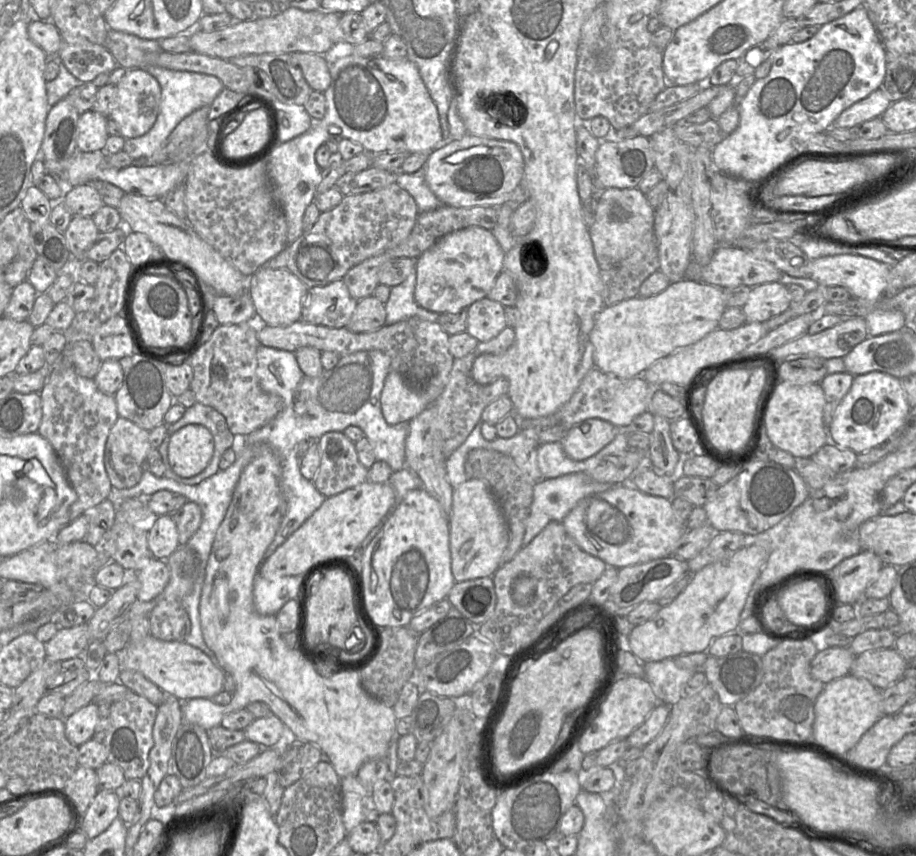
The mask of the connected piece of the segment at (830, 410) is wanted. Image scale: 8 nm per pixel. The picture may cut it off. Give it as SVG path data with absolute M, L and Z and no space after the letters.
M849 372L827 374L820 382L825 395L824 423L829 429L835 411L851 388L854 376Z

